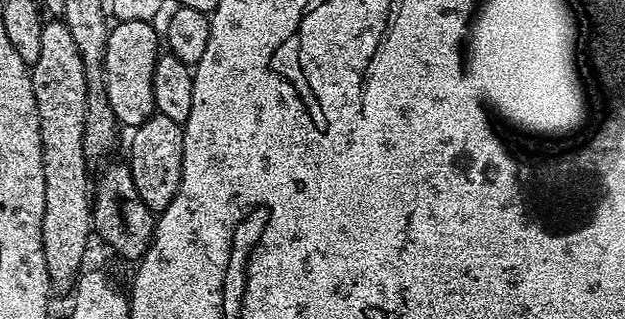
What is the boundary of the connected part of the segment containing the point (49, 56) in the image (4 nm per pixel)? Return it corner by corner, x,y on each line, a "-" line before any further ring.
51,19
44,24
41,55
37,55
37,63
30,66
30,71
33,99
37,99
37,115
41,119
41,151
45,163
45,219
41,223
45,265
49,267
52,290
56,294
70,294
84,268
87,244
93,238
93,181
87,178
89,159
85,155
85,63
81,59
81,51
77,51
77,43
73,43
73,35
69,35
69,27
62,20

